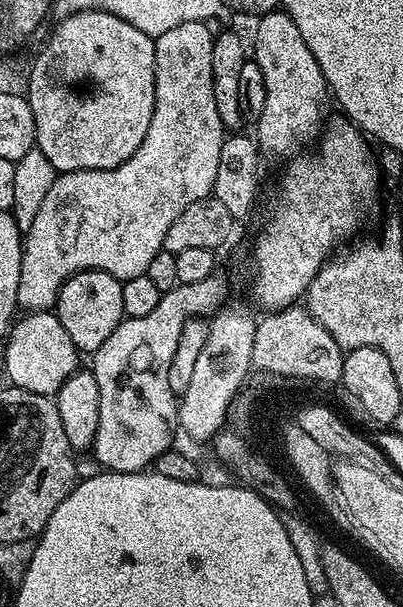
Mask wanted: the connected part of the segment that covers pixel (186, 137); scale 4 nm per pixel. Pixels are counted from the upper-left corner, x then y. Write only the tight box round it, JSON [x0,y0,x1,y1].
[17,21,225,312]

